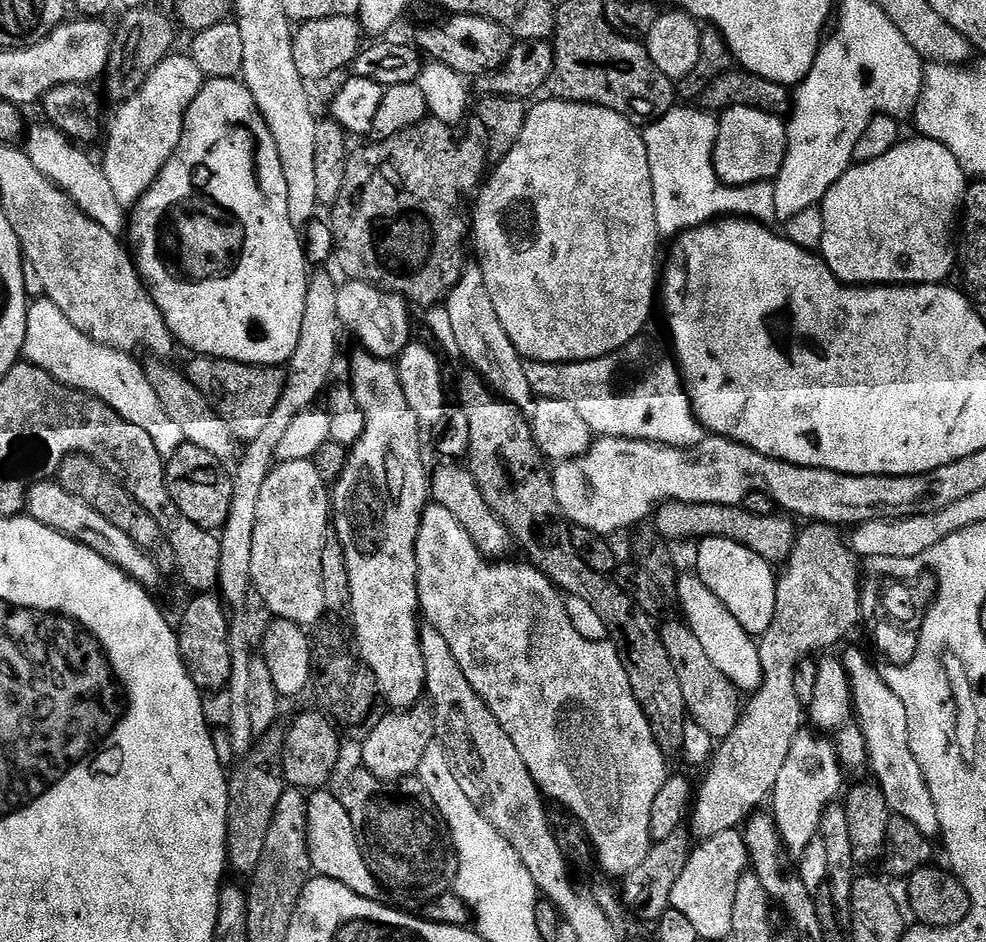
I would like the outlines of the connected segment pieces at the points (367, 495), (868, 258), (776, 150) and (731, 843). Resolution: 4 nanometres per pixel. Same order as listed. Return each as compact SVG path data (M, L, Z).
M359 354L360 356L356 356L352 360L352 381L350 381L350 387L352 389L352 393L354 394L354 398L362 414L364 415L364 433L360 435L360 440L358 443L351 445L348 461L346 462L346 470L342 470L342 474L340 475L340 479L336 481L334 487L330 492L330 512L334 517L334 536L339 544L344 548L344 561L346 562L346 570L348 571L348 577L350 578L350 594L352 595L352 603L350 605L350 617L352 616L352 628L356 631L356 644L354 643L355 651L358 653L361 660L364 661L364 665L367 666L368 669L374 674L374 678L376 679L376 687L378 689L379 695L383 697L386 701L388 699L387 707L392 710L412 710L417 707L416 704L422 697L425 695L426 689L424 686L424 679L426 678L426 664L424 659L422 658L422 650L420 649L420 629L421 625L419 623L416 624L416 616L418 620L418 613L420 612L420 595L418 594L418 586L416 585L416 575L418 574L418 562L416 561L416 543L418 542L418 530L420 529L420 519L424 517L424 509L428 507L430 503L430 472L429 469L424 469L424 456L420 453L420 431L422 431L420 419L416 417L414 412L410 410L408 403L405 400L405 395L402 394L402 388L400 386L400 379L396 374L396 364L393 363L392 360L379 360L376 356L369 356L367 354Z
M901 139L894 150L882 154L882 158L874 158L874 162L853 163L824 196L824 229L818 252L845 286L944 284L952 272L952 264L954 268L954 229L970 180L946 146L933 140L915 139Z
M734 106L719 113L716 141L712 147L712 169L721 184L730 188L767 184L775 181L782 170L787 149L788 126L781 117L750 106Z
M733 830L711 836L709 840L697 843L693 847L692 856L686 862L686 870L682 870L682 878L674 882L672 902L724 906L724 910L728 912L728 921L732 924L734 922L734 894L738 894L738 882L744 877L745 872L749 871L749 868L748 848L739 831Z

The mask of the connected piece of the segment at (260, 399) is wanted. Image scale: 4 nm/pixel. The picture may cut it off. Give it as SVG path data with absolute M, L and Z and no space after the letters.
M193 355L191 359L186 369L188 381L208 400L233 437L240 442L258 438L284 393L285 369L267 364L215 360L213 356Z

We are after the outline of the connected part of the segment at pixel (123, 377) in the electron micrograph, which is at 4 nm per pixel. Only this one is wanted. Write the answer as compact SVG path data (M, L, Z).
M46 298L33 299L28 305L28 317L26 318L26 342L24 343L23 359L29 364L41 368L50 374L59 384L65 384L67 388L72 388L75 392L84 392L87 396L93 396L95 400L100 400L104 394L108 394L112 400L122 402L132 406L134 410L142 412L144 416L165 416L166 406L162 406L162 401L158 394L154 394L154 386L150 382L145 365L140 365L138 361L129 353L120 352L116 348L110 348L105 344L99 344L91 336L84 333L64 314Z

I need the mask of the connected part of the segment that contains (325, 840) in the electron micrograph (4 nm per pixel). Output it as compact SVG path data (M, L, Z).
M316 790L307 797L308 801L308 849L310 850L310 862L312 871L316 876L325 876L334 882L342 882L346 890L354 890L362 898L378 900L378 889L382 886L374 886L377 880L370 870L366 858L362 854L362 846L358 834L354 830L354 822L350 822L350 814L346 814L346 806L340 801L339 795L334 791Z

